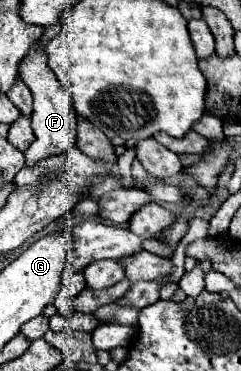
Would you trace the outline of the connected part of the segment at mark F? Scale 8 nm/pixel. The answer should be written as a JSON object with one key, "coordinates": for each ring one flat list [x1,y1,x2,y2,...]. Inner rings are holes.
{"coordinates":[[38,42,30,48,28,56,20,62,20,70,18,70,20,78,28,84,30,92,34,96,32,130,36,134,36,140,24,152,26,166,36,166,40,160,50,158,54,154,64,154,68,148,72,148,76,144,76,122,78,122,74,106,72,106,72,98,66,94,66,90,54,78,54,72,48,68,46,54,36,48,38,48]]}

